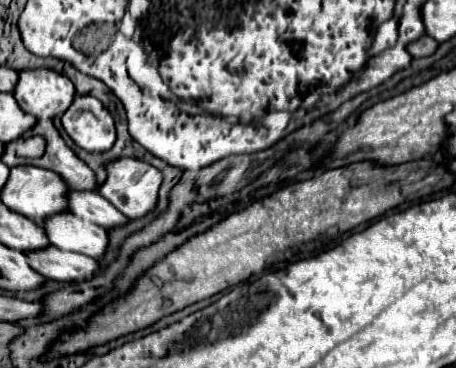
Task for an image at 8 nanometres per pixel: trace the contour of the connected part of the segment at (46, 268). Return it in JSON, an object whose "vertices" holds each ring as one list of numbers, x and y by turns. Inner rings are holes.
{"vertices":[[45,246,43,250,29,250,25,256,31,262,31,268,41,276,57,282,75,282,95,274,97,262,83,254,65,252,57,246]]}

